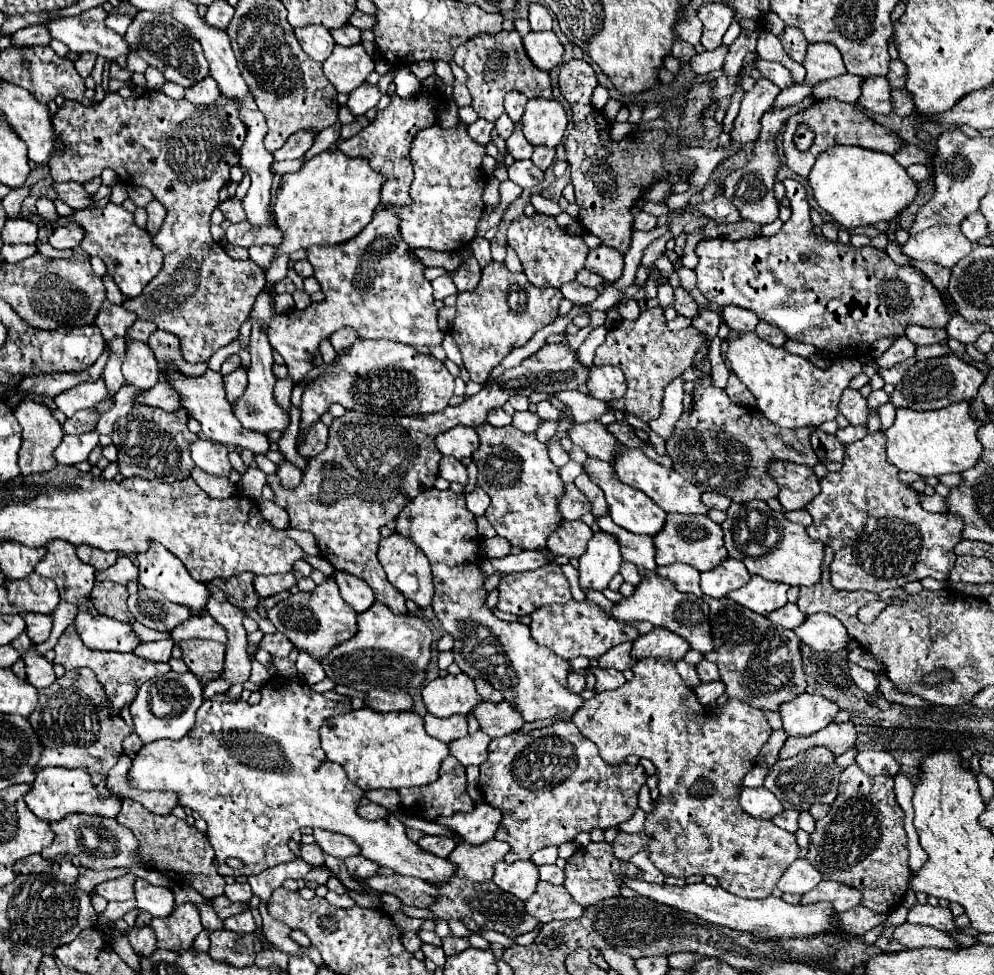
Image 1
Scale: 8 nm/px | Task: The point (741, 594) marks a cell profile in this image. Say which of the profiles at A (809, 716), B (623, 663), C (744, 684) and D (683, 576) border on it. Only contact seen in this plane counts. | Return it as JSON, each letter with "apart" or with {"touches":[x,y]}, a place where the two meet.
{"A":"apart","B":"apart","C":{"touches":[745,606]},"D":"apart"}

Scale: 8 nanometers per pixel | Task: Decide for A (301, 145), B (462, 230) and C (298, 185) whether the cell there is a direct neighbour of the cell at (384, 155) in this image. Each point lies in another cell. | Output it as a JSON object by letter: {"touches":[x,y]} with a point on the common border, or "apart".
{"A":"apart","B":{"touches":[411,167]},"C":{"touches":[370,166]}}

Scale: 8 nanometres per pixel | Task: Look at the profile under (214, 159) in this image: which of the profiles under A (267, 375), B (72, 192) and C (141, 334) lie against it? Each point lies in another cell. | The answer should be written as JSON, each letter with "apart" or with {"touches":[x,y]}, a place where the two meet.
{"A":{"touches":[256,299]},"B":{"touches":[69,181]},"C":{"touches":[151,321]}}

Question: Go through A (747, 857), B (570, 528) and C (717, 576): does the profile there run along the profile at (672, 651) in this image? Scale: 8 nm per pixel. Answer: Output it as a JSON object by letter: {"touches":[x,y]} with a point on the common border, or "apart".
{"A":{"touches":[657,657]},"B":"apart","C":"apart"}

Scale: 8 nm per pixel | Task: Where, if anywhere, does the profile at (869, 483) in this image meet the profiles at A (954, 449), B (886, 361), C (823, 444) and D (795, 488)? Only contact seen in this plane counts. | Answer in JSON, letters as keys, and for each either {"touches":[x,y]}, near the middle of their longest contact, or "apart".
{"A":{"touches":[886,455]},"B":"apart","C":{"touches":[844,453]},"D":{"touches":[816,495]}}

